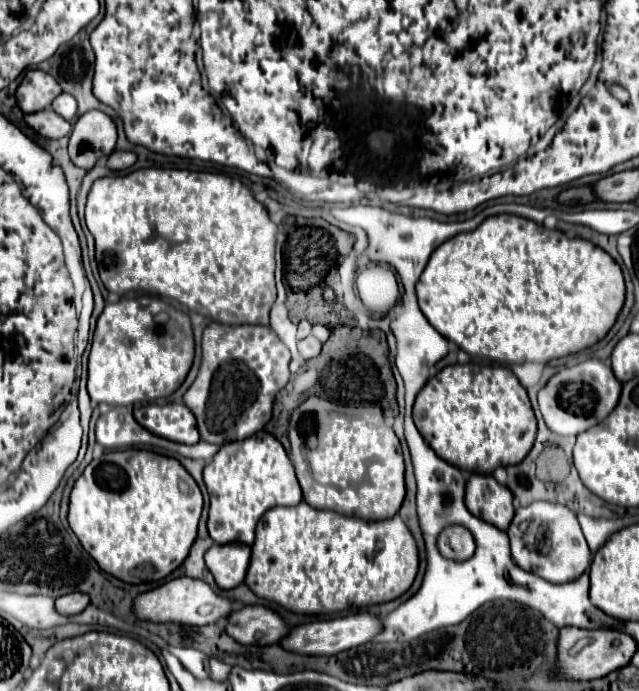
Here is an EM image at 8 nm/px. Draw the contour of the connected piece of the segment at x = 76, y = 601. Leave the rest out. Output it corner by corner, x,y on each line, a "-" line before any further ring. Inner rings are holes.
67,594
67,596
59,596
55,598
55,610
63,616
71,616
71,614
79,614
89,606
89,596
87,594

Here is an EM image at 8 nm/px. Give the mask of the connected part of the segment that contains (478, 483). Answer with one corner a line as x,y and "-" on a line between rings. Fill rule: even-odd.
473,474
467,482
465,506
469,512
499,530
507,530
513,520
513,494
493,476

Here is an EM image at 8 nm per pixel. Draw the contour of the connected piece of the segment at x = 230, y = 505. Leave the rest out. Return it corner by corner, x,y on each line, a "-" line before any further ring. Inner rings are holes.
263,430
255,436
241,442
223,444
203,470
203,480
211,502
207,530
217,544
241,542
251,546
255,526
265,510
273,506
297,506
301,502
301,486
283,444

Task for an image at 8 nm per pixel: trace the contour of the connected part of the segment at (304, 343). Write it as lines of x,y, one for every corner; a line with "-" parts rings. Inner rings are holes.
309,334
307,338
303,338
303,340
299,340
297,342
297,348
299,348
299,354
305,358
305,360
311,360
311,358
315,358
315,356
319,356
319,352
321,352
321,342
313,336
313,334

